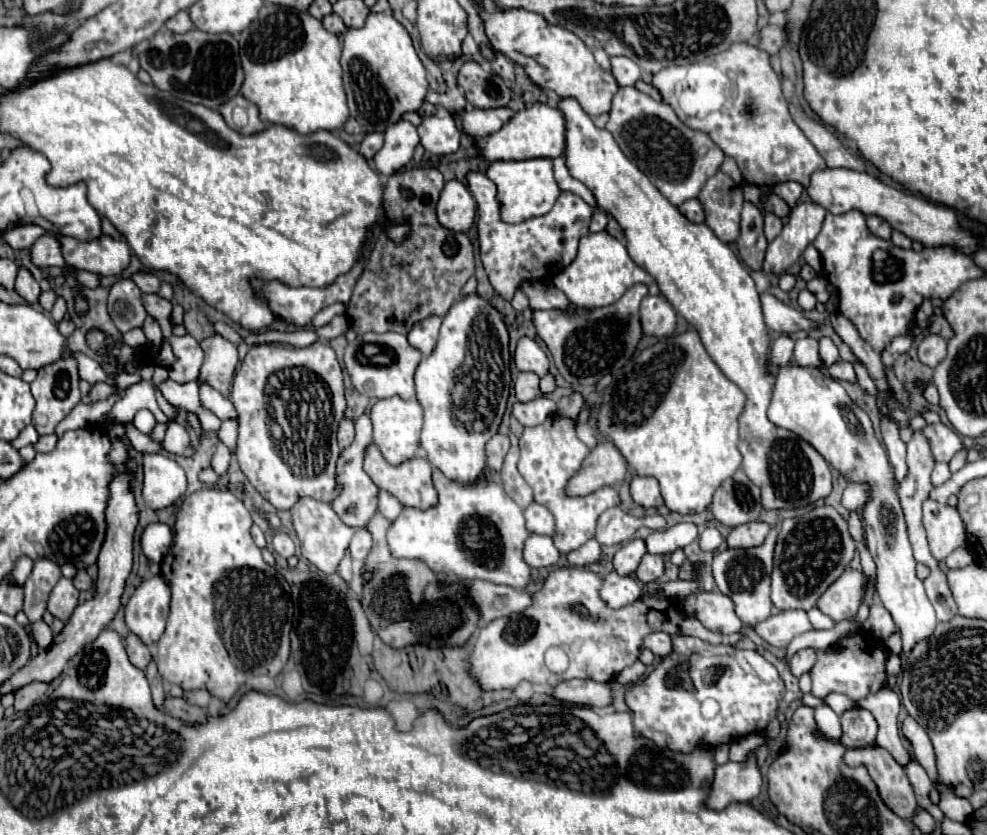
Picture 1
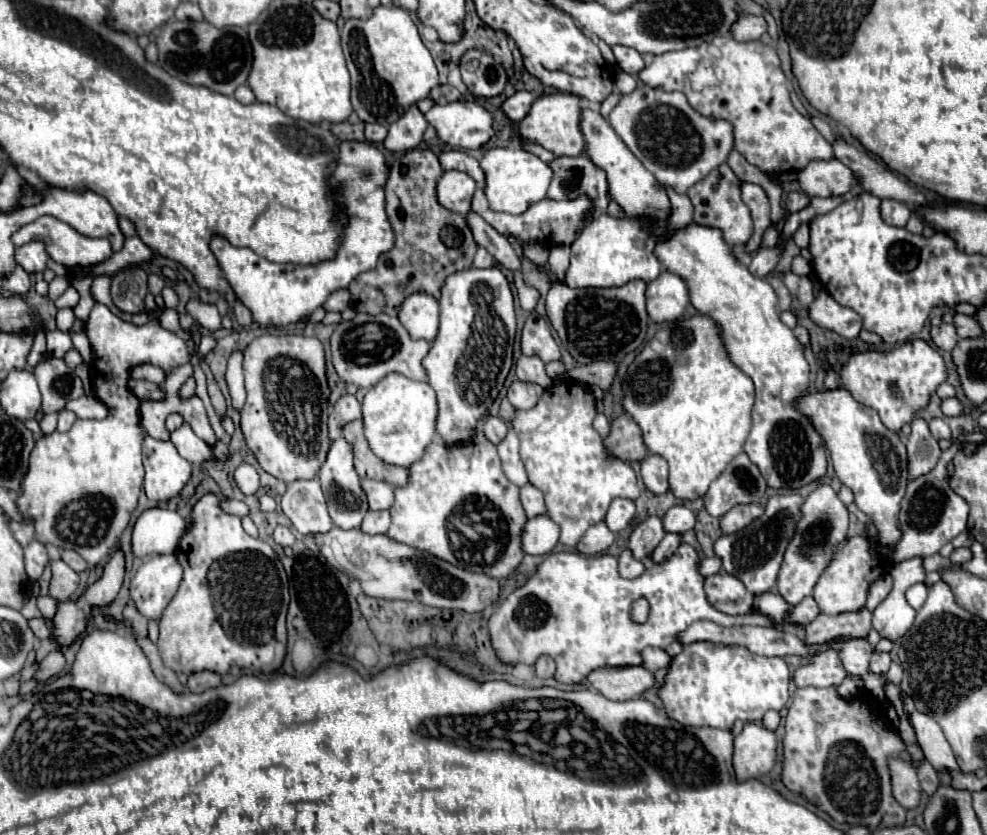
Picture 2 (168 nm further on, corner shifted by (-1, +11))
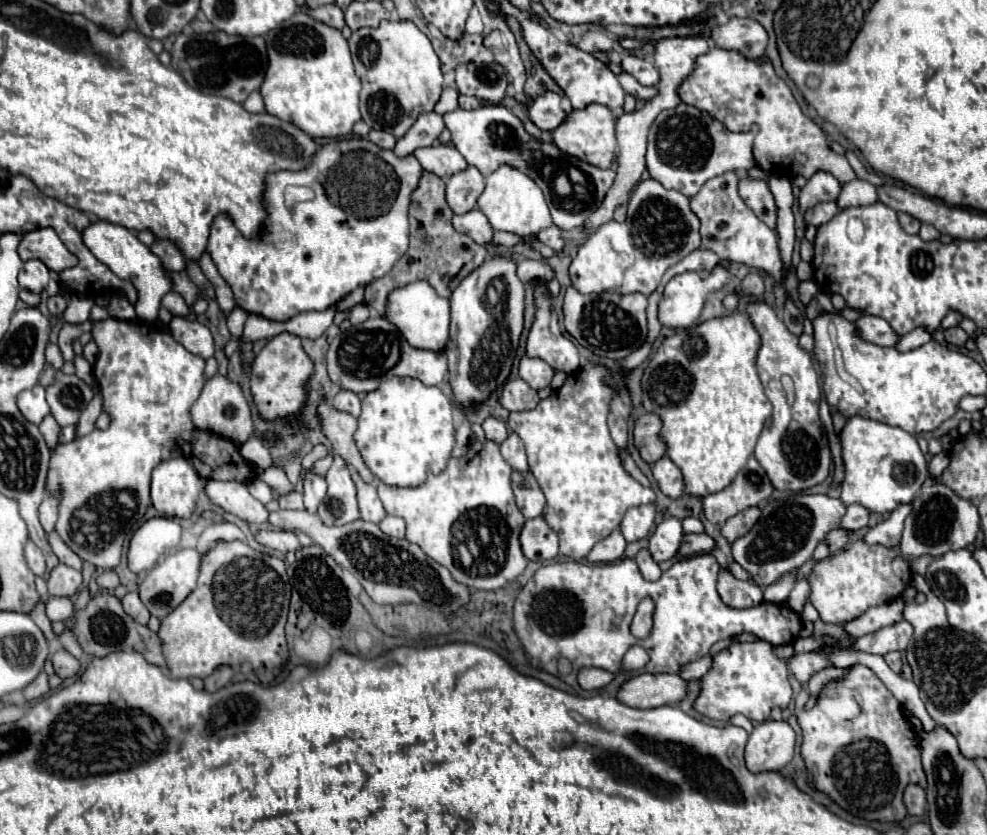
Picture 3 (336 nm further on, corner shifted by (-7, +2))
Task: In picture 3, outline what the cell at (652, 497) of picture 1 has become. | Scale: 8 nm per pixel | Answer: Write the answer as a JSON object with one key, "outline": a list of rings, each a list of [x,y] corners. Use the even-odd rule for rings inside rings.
{"outline":[[[667,455],[653,465],[653,477],[655,477],[659,489],[663,491],[663,495],[667,495],[671,499],[677,499],[683,495],[681,471],[677,469],[677,465]]]}

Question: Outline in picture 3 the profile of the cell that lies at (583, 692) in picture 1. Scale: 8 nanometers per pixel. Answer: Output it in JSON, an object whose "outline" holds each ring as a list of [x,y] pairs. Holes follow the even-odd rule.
{"outline":[[[641,673],[627,679],[617,695],[621,703],[639,709],[651,709],[661,705],[677,705],[685,697],[685,681],[679,675],[651,675]]]}

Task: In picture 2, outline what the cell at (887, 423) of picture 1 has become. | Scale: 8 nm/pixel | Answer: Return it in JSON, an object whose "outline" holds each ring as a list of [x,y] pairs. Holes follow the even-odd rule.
{"outline":[[[919,338],[913,342],[909,340],[893,350],[853,352],[849,354],[847,364],[839,370],[839,386],[849,390],[857,402],[877,410],[881,422],[895,432],[899,432],[903,424],[909,424],[921,408],[927,408],[931,394],[945,380],[947,366],[941,352]]]}

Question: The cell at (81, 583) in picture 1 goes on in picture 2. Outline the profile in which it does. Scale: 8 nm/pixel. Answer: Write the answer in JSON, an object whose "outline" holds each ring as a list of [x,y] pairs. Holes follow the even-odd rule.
{"outline":[[[63,550],[61,552],[61,560],[65,562],[65,564],[69,564],[73,570],[77,570],[77,572],[83,572],[83,570],[87,570],[87,562],[75,552],[75,550]]]}

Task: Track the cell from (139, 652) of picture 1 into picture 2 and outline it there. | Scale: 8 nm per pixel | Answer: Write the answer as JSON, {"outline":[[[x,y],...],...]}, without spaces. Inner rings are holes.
{"outline":[[[131,600],[123,608],[123,620],[125,620],[125,626],[133,628],[137,636],[147,636],[147,618],[135,608],[135,604]]]}

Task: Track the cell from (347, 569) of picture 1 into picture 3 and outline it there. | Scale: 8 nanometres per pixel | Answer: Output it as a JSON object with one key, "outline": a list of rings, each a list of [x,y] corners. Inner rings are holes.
{"outline":[[[335,455],[331,469],[327,471],[327,505],[321,505],[319,517],[325,525],[345,525],[359,519],[359,505],[355,499],[355,481],[351,479],[353,471]]]}

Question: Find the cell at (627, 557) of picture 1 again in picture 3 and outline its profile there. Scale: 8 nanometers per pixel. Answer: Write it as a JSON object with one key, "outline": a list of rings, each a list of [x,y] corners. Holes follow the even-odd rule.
{"outline":[[[667,517],[663,519],[657,529],[653,531],[653,535],[649,537],[649,553],[651,557],[661,563],[667,561],[671,557],[675,557],[679,545],[683,539],[683,529],[681,529],[681,521],[675,517]]]}

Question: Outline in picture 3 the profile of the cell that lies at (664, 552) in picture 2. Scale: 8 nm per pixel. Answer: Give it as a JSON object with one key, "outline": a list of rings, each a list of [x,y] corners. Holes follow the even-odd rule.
{"outline":[[[699,533],[699,535],[685,535],[683,537],[683,543],[677,551],[679,557],[691,557],[695,553],[709,553],[711,549],[715,547],[715,541],[705,535],[705,533]]]}

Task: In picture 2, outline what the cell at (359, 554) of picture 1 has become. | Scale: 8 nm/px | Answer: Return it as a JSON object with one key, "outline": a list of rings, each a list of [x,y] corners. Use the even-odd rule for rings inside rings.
{"outline":[[[383,510],[383,512],[367,512],[365,518],[363,518],[361,528],[367,534],[385,534],[389,530],[389,524],[391,524],[391,516],[389,516],[387,510]]]}

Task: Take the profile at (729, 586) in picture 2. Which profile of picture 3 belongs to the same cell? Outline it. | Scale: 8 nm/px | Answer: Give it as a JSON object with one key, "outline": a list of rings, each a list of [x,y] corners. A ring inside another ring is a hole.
{"outline":[[[725,569],[719,571],[717,579],[717,593],[733,609],[747,609],[747,607],[757,607],[763,601],[761,589],[751,583],[751,581],[739,581]]]}

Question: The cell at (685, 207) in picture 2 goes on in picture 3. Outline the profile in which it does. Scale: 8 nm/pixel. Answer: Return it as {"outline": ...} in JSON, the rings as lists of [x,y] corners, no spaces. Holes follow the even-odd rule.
{"outline":[[[645,179],[633,191],[629,213],[623,223],[603,223],[579,249],[569,265],[571,283],[581,293],[643,293],[651,295],[663,273],[695,251],[701,243],[699,219],[689,209],[689,199],[679,191],[669,191],[655,179]]]}

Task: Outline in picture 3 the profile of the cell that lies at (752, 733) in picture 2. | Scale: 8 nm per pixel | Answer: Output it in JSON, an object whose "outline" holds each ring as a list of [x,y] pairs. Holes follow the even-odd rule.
{"outline":[[[785,721],[759,723],[749,735],[745,763],[751,773],[781,771],[795,751],[795,733]]]}

